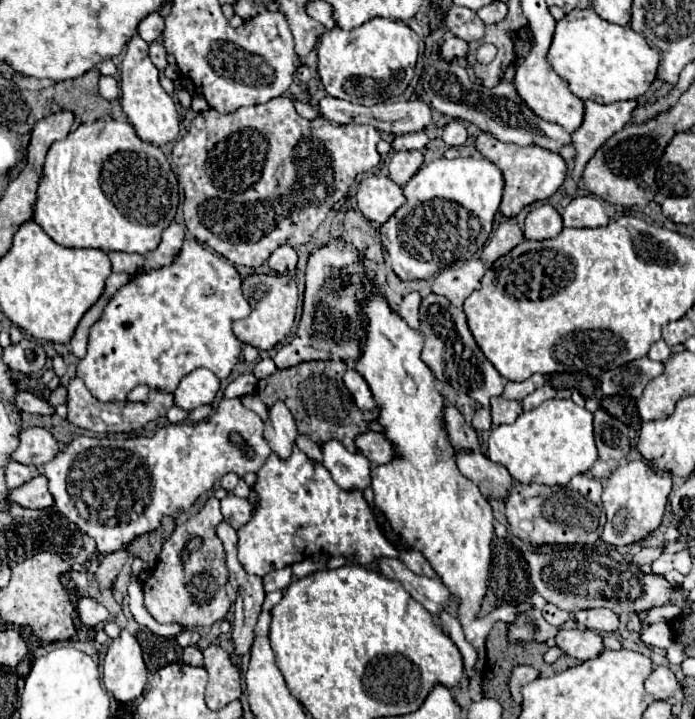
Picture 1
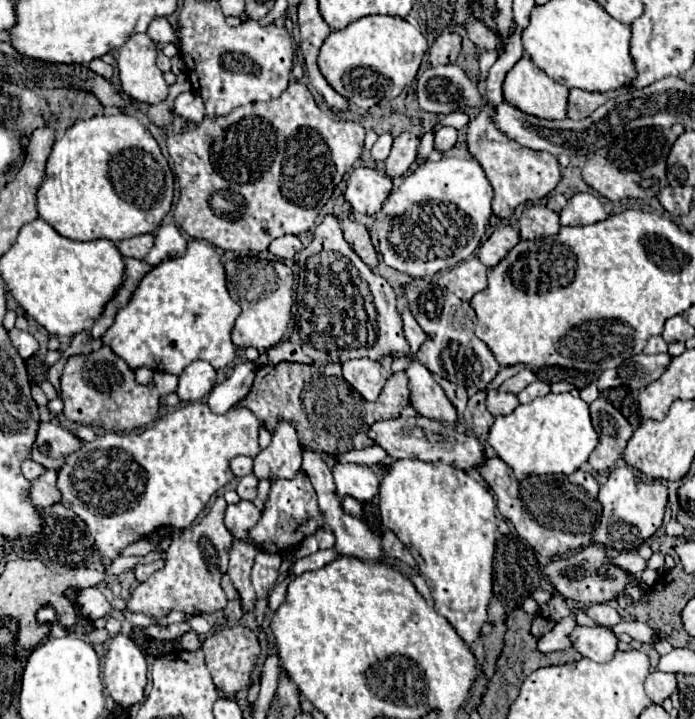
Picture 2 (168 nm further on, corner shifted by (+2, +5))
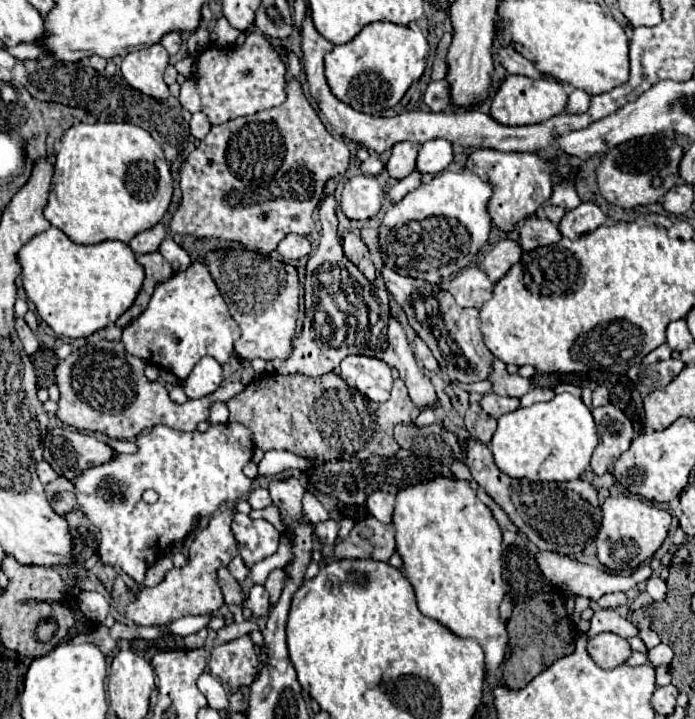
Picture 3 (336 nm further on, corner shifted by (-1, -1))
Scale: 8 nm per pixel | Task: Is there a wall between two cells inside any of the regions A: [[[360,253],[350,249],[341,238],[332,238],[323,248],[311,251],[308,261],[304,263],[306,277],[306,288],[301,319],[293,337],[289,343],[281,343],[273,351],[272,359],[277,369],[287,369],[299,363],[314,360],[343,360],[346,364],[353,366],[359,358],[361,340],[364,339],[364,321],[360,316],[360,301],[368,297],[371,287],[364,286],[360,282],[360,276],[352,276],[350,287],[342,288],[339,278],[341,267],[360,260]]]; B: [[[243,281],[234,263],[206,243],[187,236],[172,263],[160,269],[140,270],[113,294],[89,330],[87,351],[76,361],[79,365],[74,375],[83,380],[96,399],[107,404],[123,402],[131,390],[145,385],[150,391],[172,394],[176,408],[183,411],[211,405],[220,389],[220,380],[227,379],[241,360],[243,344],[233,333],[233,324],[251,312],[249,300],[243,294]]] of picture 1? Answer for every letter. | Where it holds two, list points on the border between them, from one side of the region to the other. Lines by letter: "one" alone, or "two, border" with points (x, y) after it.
A: one
B: two, border (219, 380), (208, 368), (200, 366), (191, 370), (178, 383), (172, 394)

